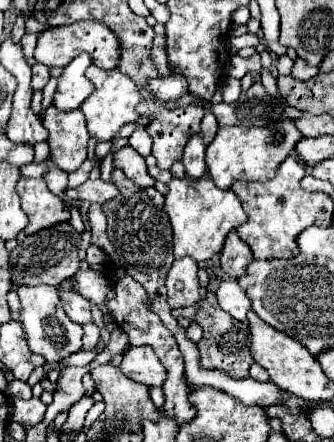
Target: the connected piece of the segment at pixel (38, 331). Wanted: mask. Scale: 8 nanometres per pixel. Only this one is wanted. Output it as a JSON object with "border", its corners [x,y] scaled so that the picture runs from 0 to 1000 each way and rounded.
{"border":[[[111,645],[111,649],[57,649],[51,654],[57,681],[63,681],[63,735],[87,776],[87,790],[135,812],[135,821],[177,821],[177,812],[195,812],[201,803],[219,803],[243,790],[243,762],[249,744],[243,735],[219,731],[189,699],[189,686],[177,681],[171,649],[147,645]]]}

